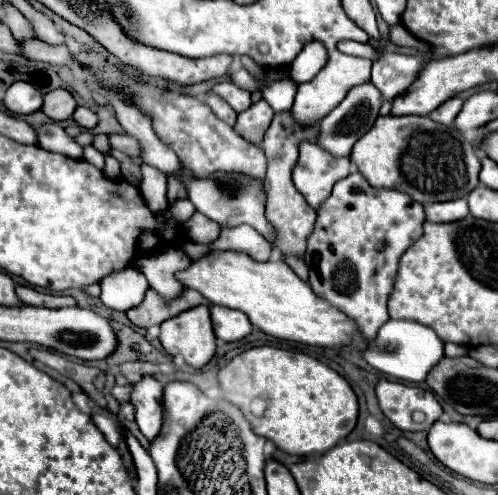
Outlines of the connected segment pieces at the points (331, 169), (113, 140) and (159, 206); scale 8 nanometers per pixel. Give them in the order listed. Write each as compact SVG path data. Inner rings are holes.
M304 142L300 148L298 164L294 166L292 180L298 192L315 210L330 196L332 186L350 174L350 160L340 156L330 156L318 144Z
M112 134L110 136L110 144L112 144L114 150L124 152L126 156L140 156L140 152L142 152L138 140L134 140L128 134Z
M144 163L141 165L141 172L142 182L139 189L142 197L150 210L154 210L156 214L162 214L168 208L168 200L166 200L168 176L164 172L158 172L158 168Z

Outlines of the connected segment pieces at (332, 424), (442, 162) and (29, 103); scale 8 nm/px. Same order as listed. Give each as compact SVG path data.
M272 346L250 348L230 360L224 368L220 368L218 384L222 386L224 400L240 408L242 416L246 416L246 420L254 428L254 434L272 440L276 448L292 456L324 454L340 440L344 440L356 426L358 400L350 384L338 372L302 352L290 352Z
M378 116L370 132L354 144L350 160L374 188L394 188L398 192L406 192L422 206L466 198L480 184L480 158L470 140L466 140L454 126L442 126L432 122L428 116Z
M14 82L4 94L4 106L12 114L32 114L42 106L42 94L28 82Z

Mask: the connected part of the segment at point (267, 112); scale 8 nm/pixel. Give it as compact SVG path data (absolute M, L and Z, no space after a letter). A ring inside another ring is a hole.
M260 100L260 102L252 104L248 110L244 110L244 112L238 114L234 130L242 138L250 140L250 144L260 144L262 142L262 134L270 126L272 116L274 116L274 110L270 108L270 104L266 100Z

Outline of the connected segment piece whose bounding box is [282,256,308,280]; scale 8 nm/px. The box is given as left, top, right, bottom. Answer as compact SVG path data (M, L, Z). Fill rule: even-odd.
M282 256L282 260L284 260L302 280L308 278L308 268L306 268L306 264L304 264L298 256Z

